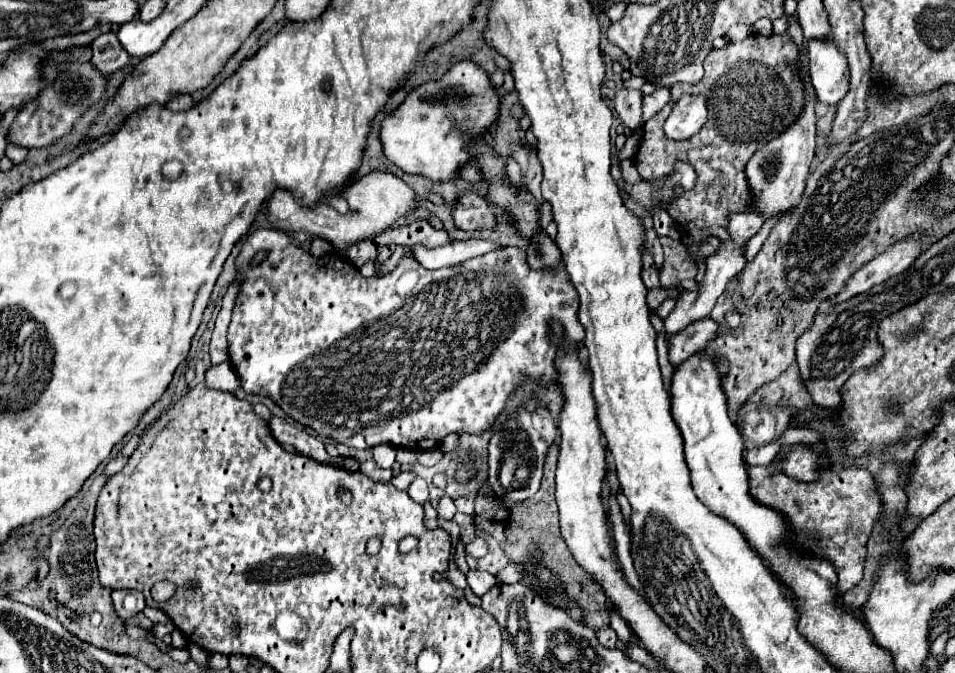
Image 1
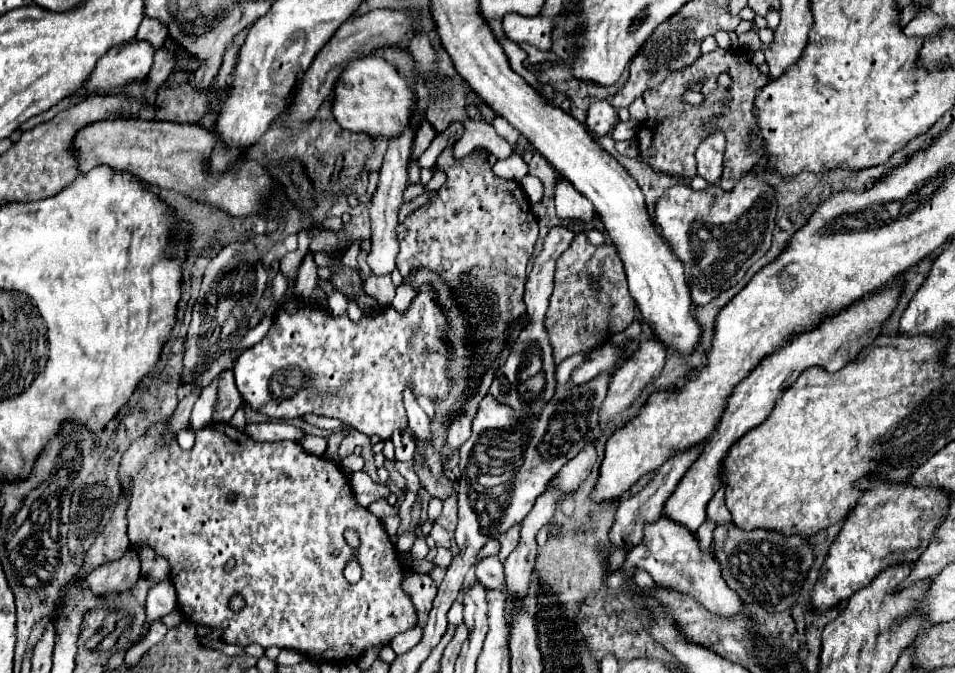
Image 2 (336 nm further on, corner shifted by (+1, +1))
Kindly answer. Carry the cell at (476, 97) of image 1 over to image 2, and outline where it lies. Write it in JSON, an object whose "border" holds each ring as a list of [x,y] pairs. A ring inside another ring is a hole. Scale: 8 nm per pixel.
{"border":[[[376,55],[350,63],[334,87],[332,113],[340,123],[340,127],[352,133],[366,133],[370,137],[388,137],[388,139],[398,137],[410,127],[414,109],[416,97],[410,83],[406,83],[406,79],[402,79],[390,63],[386,63]]]}

